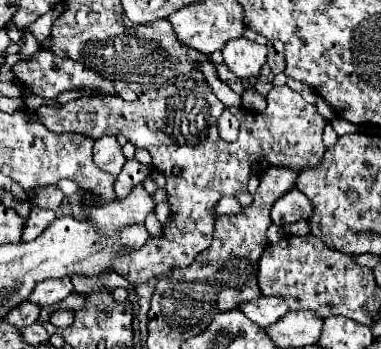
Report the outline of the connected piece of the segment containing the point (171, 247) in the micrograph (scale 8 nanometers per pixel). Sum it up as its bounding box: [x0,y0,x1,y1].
[37,79,327,285]

